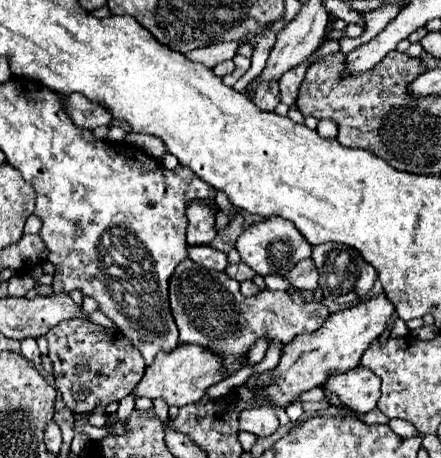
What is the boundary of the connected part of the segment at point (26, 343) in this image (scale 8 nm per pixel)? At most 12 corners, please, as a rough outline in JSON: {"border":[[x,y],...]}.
{"border":[[34,338],[22,340],[22,356],[40,366],[40,350]]}

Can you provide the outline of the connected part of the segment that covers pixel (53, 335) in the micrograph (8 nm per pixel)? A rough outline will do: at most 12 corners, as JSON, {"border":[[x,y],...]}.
{"border":[[64,320],[46,336],[76,412],[118,402],[146,362],[118,330]]}

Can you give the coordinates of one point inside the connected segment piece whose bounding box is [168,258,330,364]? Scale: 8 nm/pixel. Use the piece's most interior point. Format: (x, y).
(208, 308)

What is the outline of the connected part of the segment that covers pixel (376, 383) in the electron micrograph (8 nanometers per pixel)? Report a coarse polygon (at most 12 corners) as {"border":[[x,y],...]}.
{"border":[[366,368],[332,372],[324,390],[364,414],[376,408],[380,378]]}

